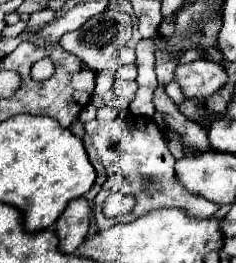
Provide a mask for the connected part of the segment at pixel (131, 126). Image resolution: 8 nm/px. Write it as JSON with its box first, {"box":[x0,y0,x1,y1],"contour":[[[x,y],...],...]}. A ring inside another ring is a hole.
{"box":[92,115,220,231],"contour":[[[130,115],[130,117],[124,117],[124,119],[116,117],[112,121],[102,123],[92,133],[92,141],[94,141],[98,157],[104,165],[104,169],[106,169],[106,175],[108,175],[106,183],[102,185],[102,191],[94,199],[94,217],[96,217],[98,231],[106,231],[114,223],[134,221],[134,219],[142,217],[144,213],[150,213],[150,211],[156,211],[156,209],[178,207],[178,209],[186,209],[194,217],[212,217],[220,209],[218,203],[208,201],[200,195],[188,193],[188,189],[184,189],[184,185],[180,185],[176,171],[174,171],[176,159],[166,145],[164,131],[154,123],[154,119],[140,117],[140,115]],[[120,191],[134,195],[134,199],[138,199],[138,203],[134,205],[132,213],[128,213],[124,217],[106,219],[104,213],[102,213],[102,205],[108,199],[108,195],[120,193]]]}

